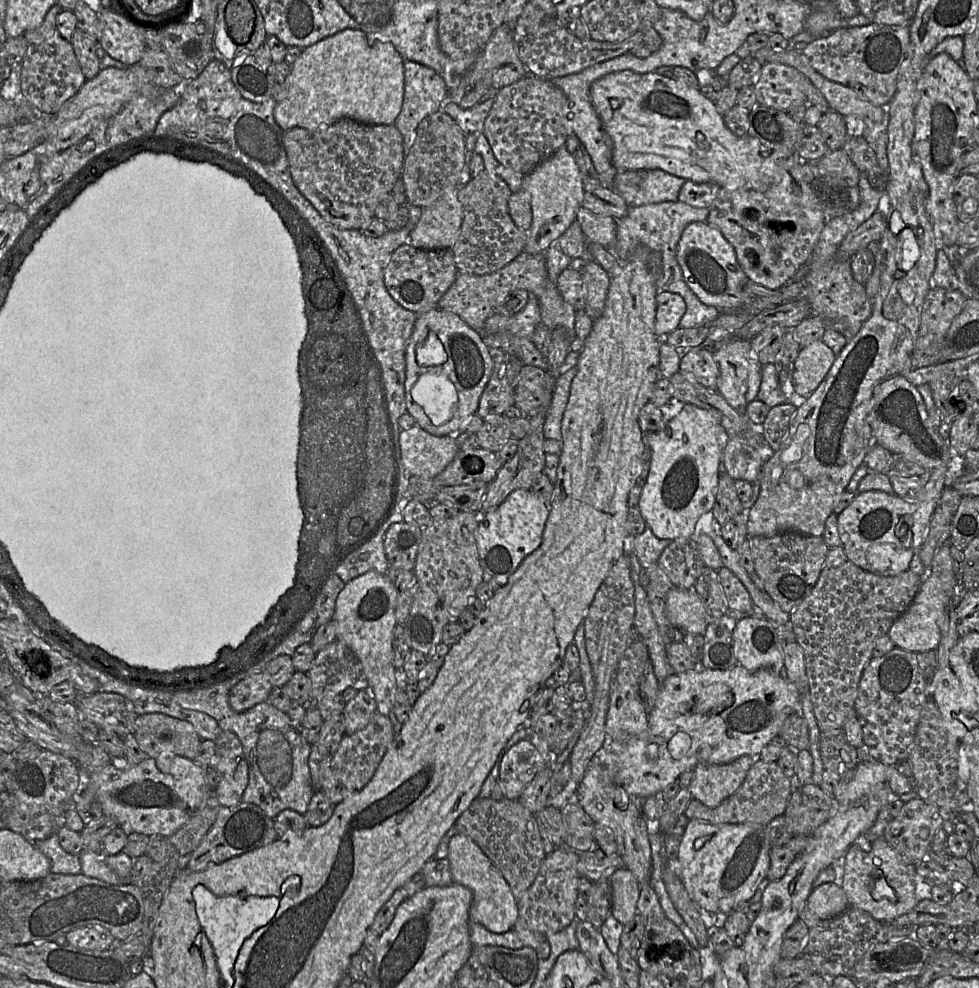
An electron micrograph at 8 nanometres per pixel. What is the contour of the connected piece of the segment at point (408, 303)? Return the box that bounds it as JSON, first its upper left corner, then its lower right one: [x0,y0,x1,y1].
[384,243,458,314]

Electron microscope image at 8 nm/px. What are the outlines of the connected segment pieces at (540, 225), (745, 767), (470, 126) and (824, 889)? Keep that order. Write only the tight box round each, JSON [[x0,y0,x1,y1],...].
[[522,147,585,255],[688,755,754,808],[441,98,495,135],[807,855,849,920]]

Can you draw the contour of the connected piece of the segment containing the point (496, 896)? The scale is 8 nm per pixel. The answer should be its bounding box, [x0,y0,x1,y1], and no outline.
[447,833,519,934]

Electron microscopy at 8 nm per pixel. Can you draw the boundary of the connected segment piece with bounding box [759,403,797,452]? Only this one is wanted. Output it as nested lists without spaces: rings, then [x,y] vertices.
[[[789,403],[770,408],[765,421],[759,429],[773,452],[780,447],[786,438],[796,411],[797,407]]]

